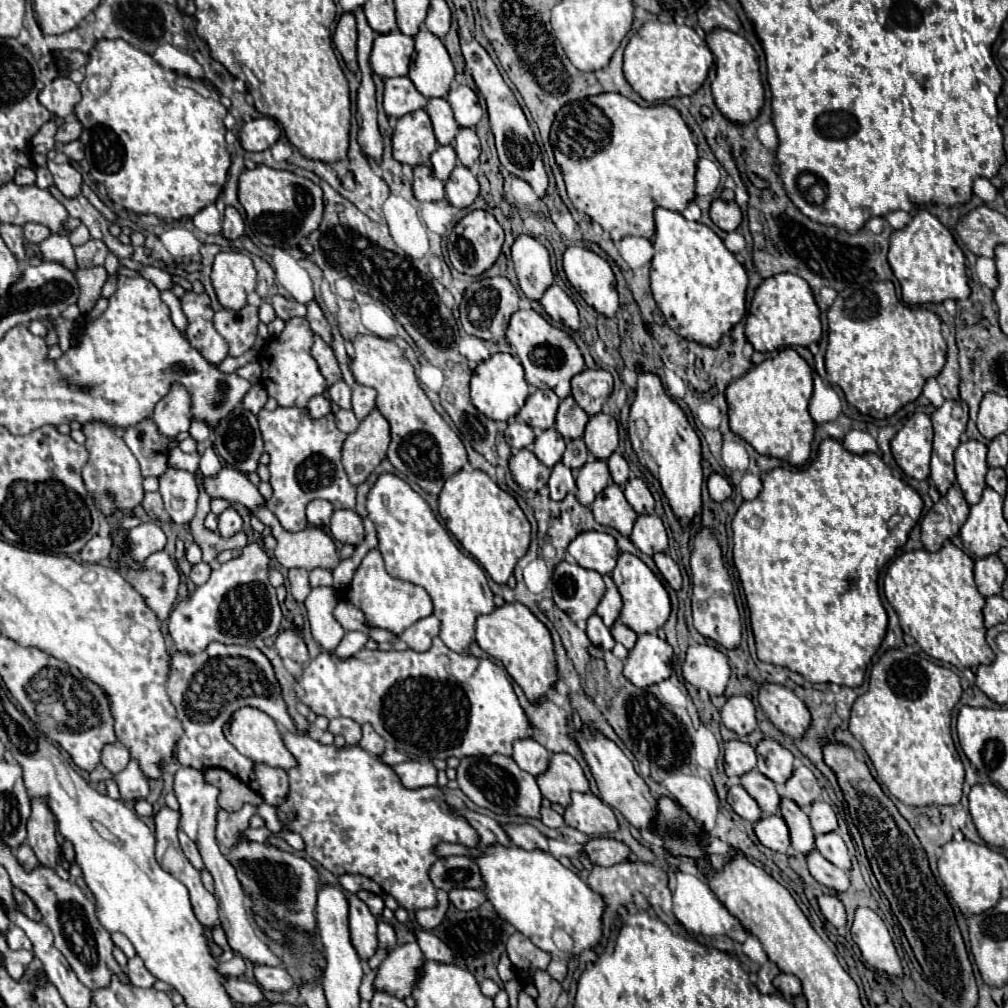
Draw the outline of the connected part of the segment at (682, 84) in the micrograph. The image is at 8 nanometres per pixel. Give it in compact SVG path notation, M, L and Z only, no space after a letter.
M645 22L643 28L637 30L625 46L623 72L627 74L631 88L647 102L695 94L705 82L711 66L713 54L705 38L701 38L691 26L677 26L675 22Z

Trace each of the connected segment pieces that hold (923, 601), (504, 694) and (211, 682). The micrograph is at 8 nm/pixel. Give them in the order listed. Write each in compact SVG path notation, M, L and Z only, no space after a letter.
M945 542L941 550L915 550L901 554L885 574L885 596L899 616L899 624L917 640L923 652L957 668L977 668L995 660L985 642L983 626L985 598L973 580L973 558L955 544Z
M439 636L433 640L427 652L383 652L363 648L351 658L339 658L335 652L321 652L303 666L299 686L303 692L299 700L317 716L325 716L329 720L347 716L359 724L371 724L385 738L389 748L411 754L415 758L423 758L423 754L431 760L447 760L451 756L511 756L513 744L527 738L531 728L517 694L507 680L507 672L489 658L475 658L449 650Z
M211 642L199 654L175 652L171 658L167 692L183 726L183 736L177 742L177 760L181 766L191 766L197 770L223 768L235 774L249 788L257 790L267 804L279 806L279 802L283 802L289 792L287 773L280 768L253 762L223 736L223 724L241 706L257 706L279 724L285 724L287 730L295 730L281 698L281 688L275 680L271 662L257 648L251 646L251 650L247 650L245 646Z

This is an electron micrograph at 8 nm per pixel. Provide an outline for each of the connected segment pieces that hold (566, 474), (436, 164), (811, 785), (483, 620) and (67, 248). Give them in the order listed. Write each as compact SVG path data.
M557 462L551 470L549 492L551 492L551 500L563 500L565 494L575 494L577 492L573 472L563 462Z
M451 144L447 146L439 146L433 154L431 154L431 168L433 168L433 174L439 178L439 180L447 180L451 170L455 168L457 164L457 154L453 150Z
M799 766L793 770L791 778L785 782L781 792L783 792L783 796L797 802L803 810L807 810L811 806L811 802L815 802L819 798L821 786L807 766Z
M519 602L497 606L491 614L479 616L475 640L489 656L505 666L509 676L521 686L531 704L539 704L561 678L549 628Z
M51 234L47 240L41 242L41 254L43 254L43 260L47 260L47 262L59 262L59 264L67 266L69 270L77 270L73 246L67 236Z

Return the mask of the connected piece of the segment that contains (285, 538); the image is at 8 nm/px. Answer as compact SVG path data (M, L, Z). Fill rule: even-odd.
M259 508L251 514L255 514L263 524L273 528L273 536L277 540L275 556L285 568L325 568L333 572L333 568L339 564L335 540L321 528L307 526L307 530L291 534L279 526L277 518L267 508Z

